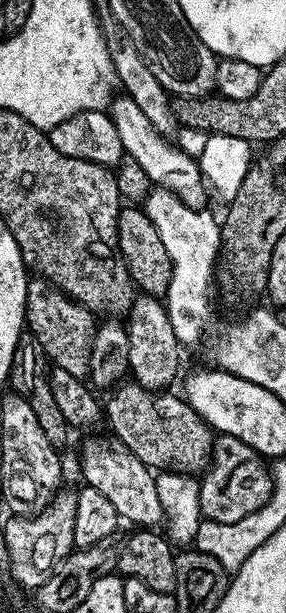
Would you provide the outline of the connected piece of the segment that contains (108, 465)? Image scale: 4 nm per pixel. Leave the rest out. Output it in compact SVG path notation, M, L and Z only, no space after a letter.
M113 438L90 439L83 445L82 475L86 478L85 482L89 486L100 489L100 493L104 493L104 497L108 497L108 501L112 501L112 506L116 508L116 513L125 522L127 519L130 523L138 523L134 525L139 525L144 529L157 528L163 522L160 497L156 493L156 478L152 474L151 468L143 465L132 452L119 445Z

